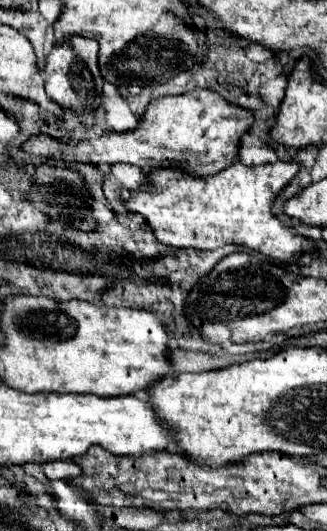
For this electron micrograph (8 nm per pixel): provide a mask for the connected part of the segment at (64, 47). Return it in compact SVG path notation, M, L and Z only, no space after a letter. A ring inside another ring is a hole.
M72 38L64 44L54 44L44 68L46 74L46 94L50 100L62 108L72 108L74 112L94 112L102 98L102 74L98 70L98 42L88 38Z

